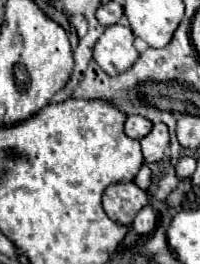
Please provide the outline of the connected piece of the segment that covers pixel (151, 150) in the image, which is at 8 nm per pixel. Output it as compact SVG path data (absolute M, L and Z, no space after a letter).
M153 124L151 132L141 138L141 148L143 148L143 158L147 162L159 162L163 158L165 148L169 146L169 130L165 124Z

